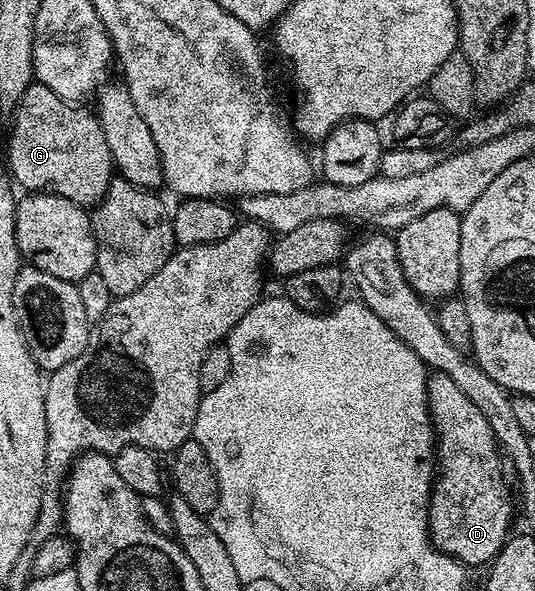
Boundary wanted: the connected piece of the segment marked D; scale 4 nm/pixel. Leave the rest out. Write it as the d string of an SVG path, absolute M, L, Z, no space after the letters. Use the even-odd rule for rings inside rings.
M429 373L428 410L432 414L432 425L437 432L436 475L432 483L432 499L428 505L428 528L432 543L444 554L457 558L465 568L487 567L498 556L513 529L514 494L506 480L502 480L502 451L494 436L494 428L490 428L486 416L478 412L478 404L473 404L470 396L466 396L466 392L462 392L462 388L458 388L458 384L454 384L454 380L450 380L450 376L445 374Z

